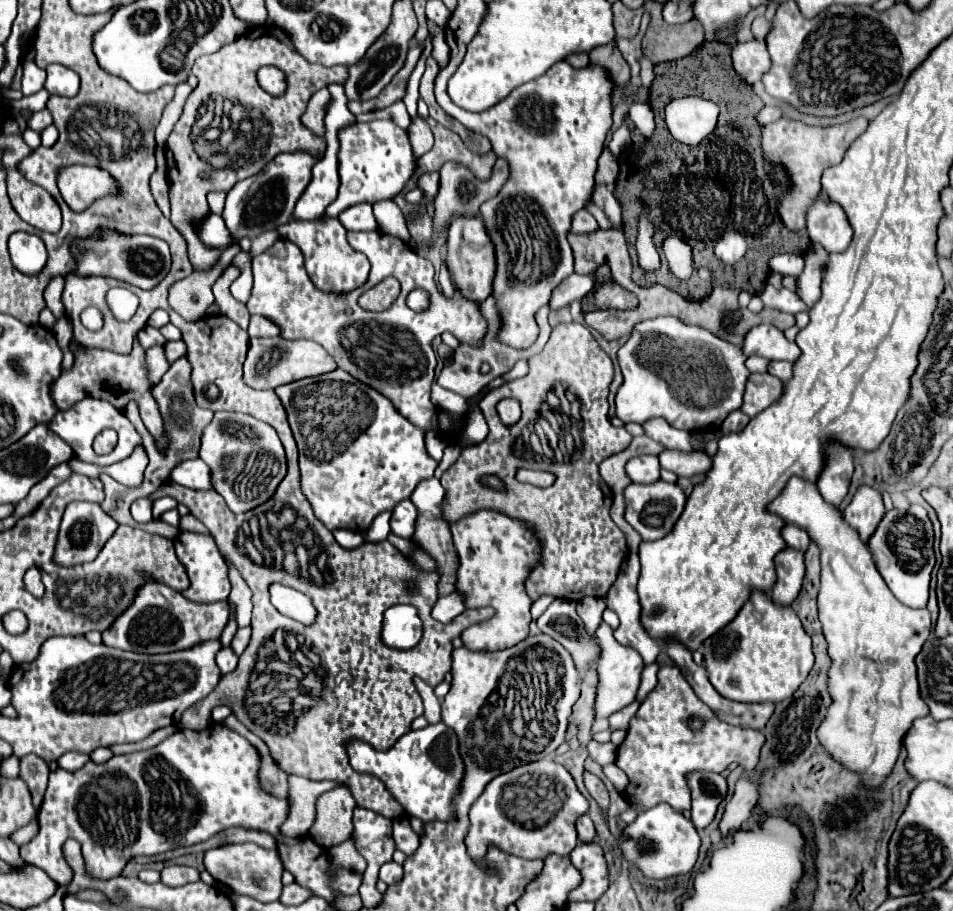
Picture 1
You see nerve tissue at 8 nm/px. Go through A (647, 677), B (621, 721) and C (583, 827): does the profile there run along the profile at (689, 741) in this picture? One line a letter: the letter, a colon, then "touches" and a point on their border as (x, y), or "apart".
A: touches (654, 686)
B: touches (632, 717)
C: apart

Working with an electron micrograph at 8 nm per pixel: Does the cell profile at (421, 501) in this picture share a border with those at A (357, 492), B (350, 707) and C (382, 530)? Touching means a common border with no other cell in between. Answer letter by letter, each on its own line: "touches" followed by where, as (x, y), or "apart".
A: touches (418, 483)
B: touches (431, 516)
C: apart

